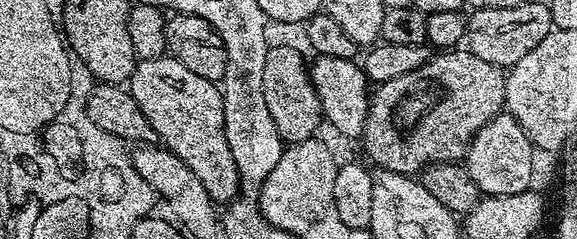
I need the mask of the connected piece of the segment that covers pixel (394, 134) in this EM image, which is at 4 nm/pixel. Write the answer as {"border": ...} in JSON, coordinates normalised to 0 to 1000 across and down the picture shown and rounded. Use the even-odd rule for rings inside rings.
{"border":[[[792,197],[763,213],[749,234],[724,297],[704,297],[690,331],[660,339],[650,360],[638,448],[638,510],[631,536],[627,603],[650,695],[709,732],[771,682],[797,682],[811,653],[818,586],[875,452],[877,305],[868,276],[842,264],[809,201]]]}

